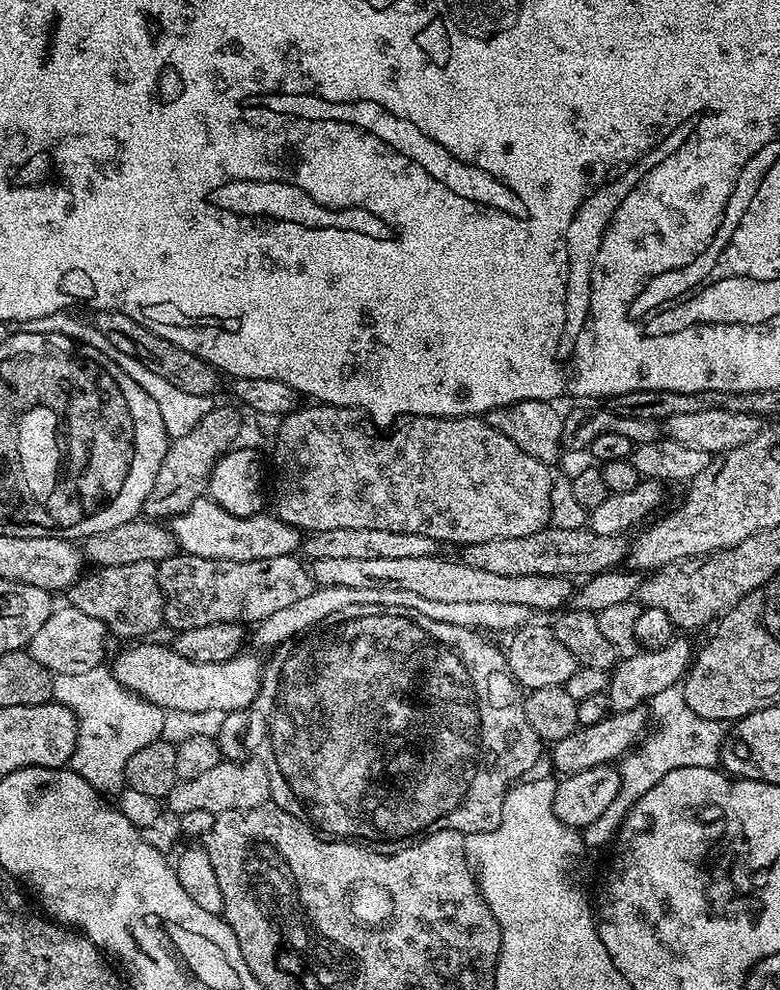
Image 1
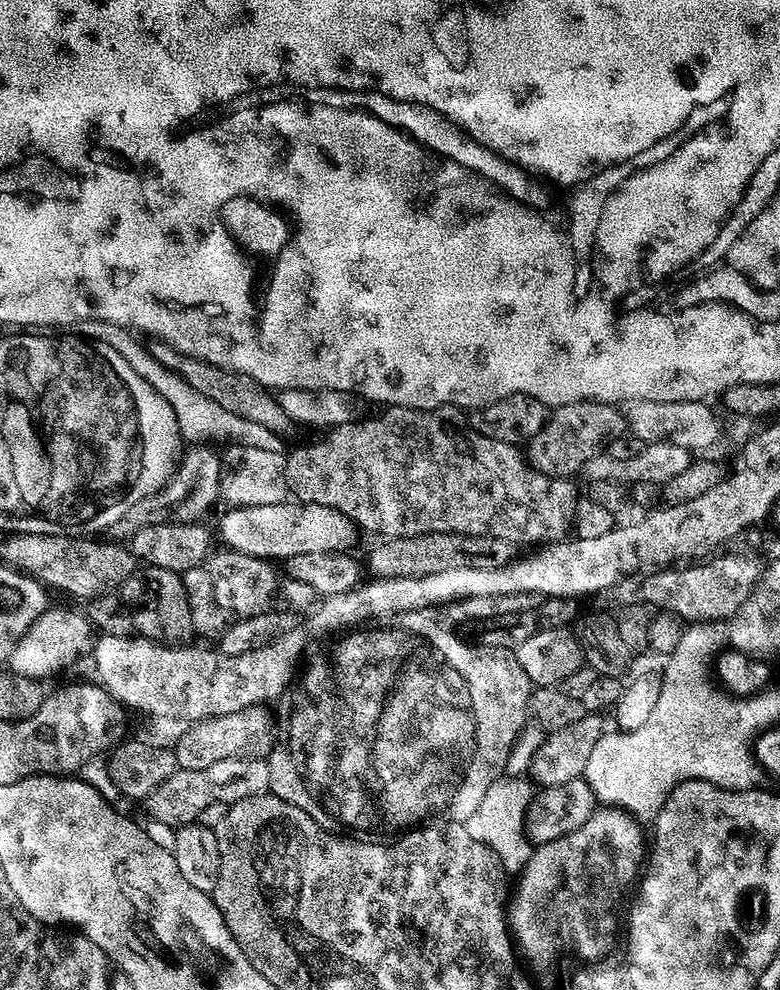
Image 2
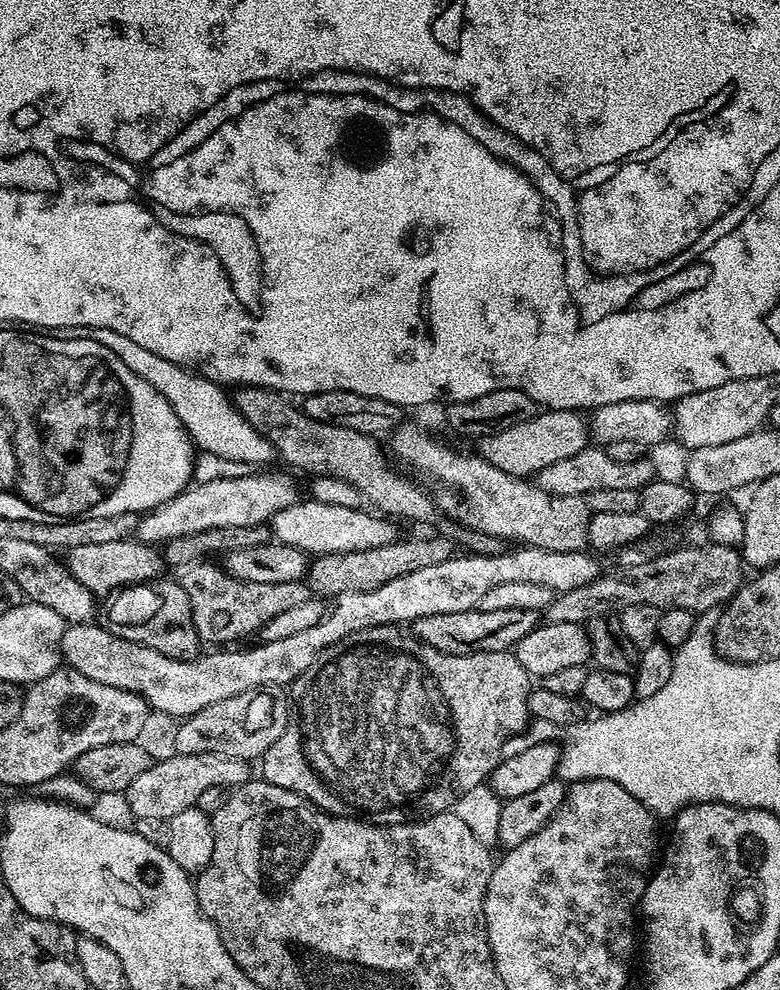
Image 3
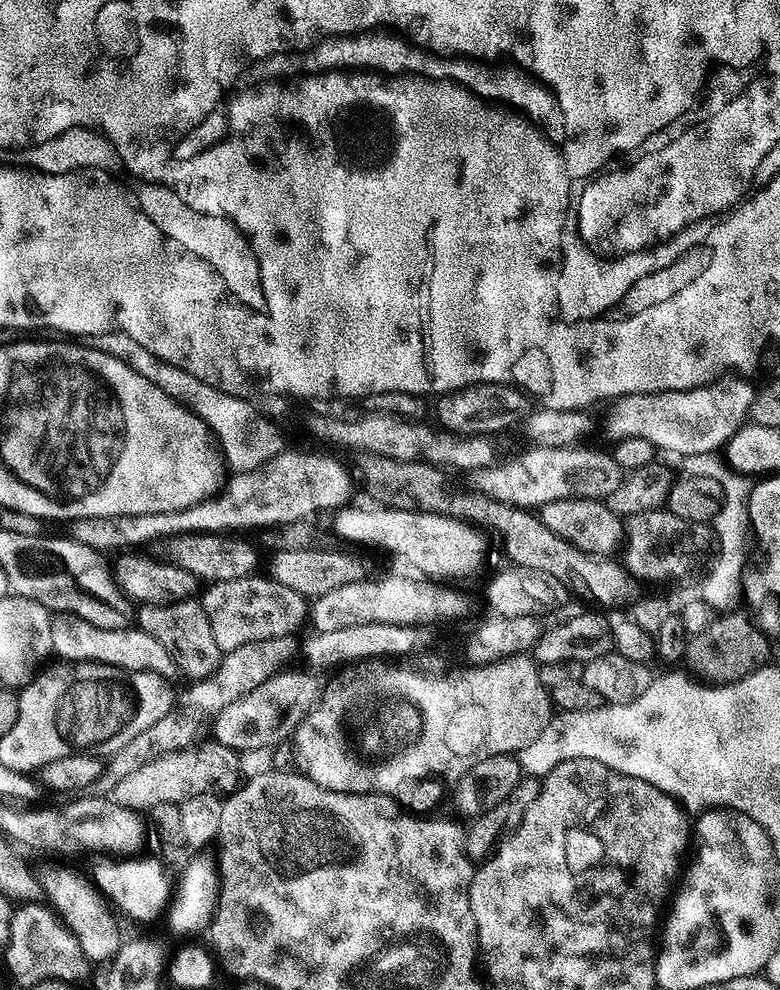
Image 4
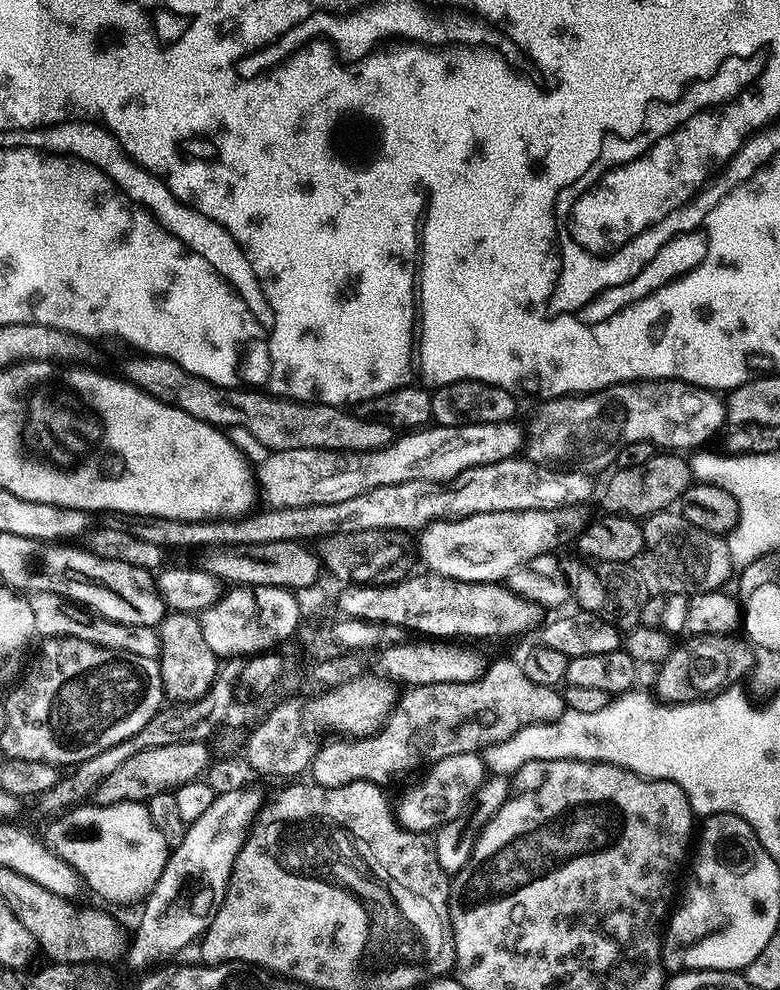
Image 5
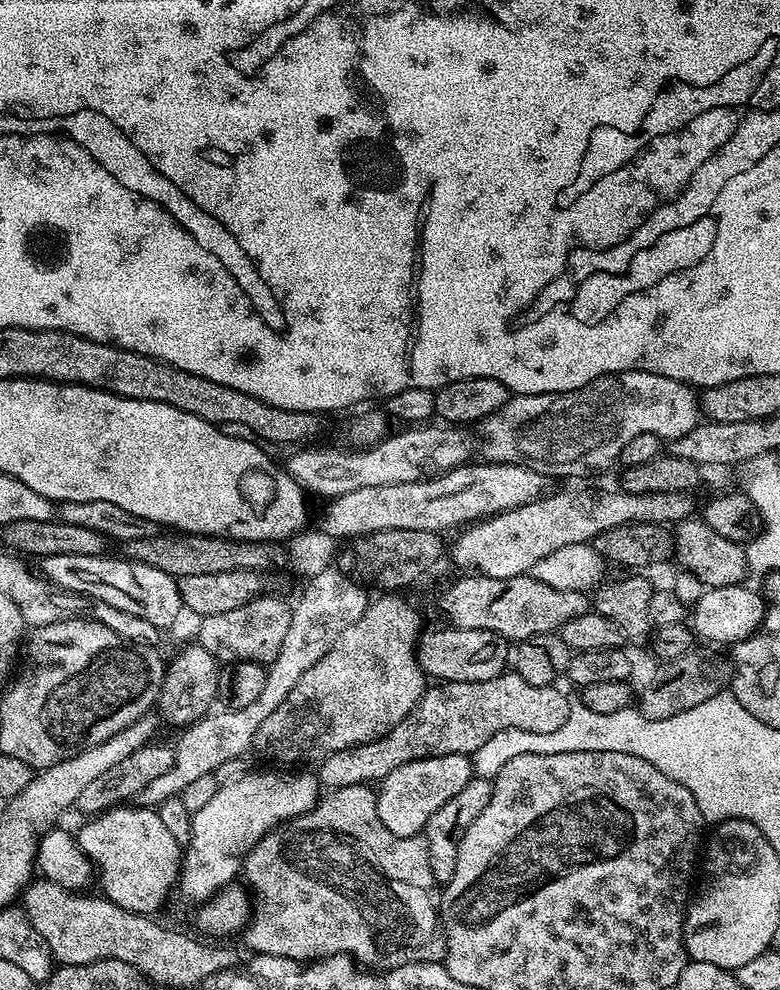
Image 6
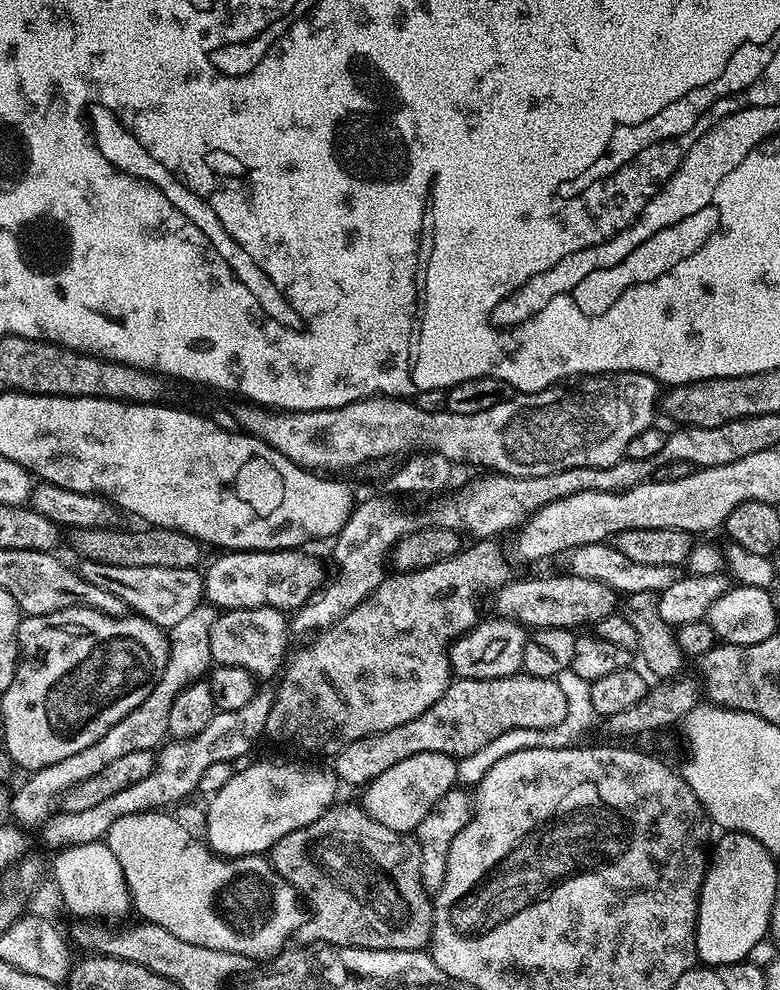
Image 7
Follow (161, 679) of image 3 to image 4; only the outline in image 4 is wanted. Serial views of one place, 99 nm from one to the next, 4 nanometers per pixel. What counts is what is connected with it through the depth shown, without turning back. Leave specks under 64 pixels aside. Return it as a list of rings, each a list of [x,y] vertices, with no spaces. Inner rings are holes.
[[[57,612],[51,617],[50,642],[52,651],[61,661],[89,660],[95,664],[109,664],[125,672],[153,672],[165,678],[177,675],[176,663],[166,654],[162,642],[138,626],[99,628],[69,612]]]

